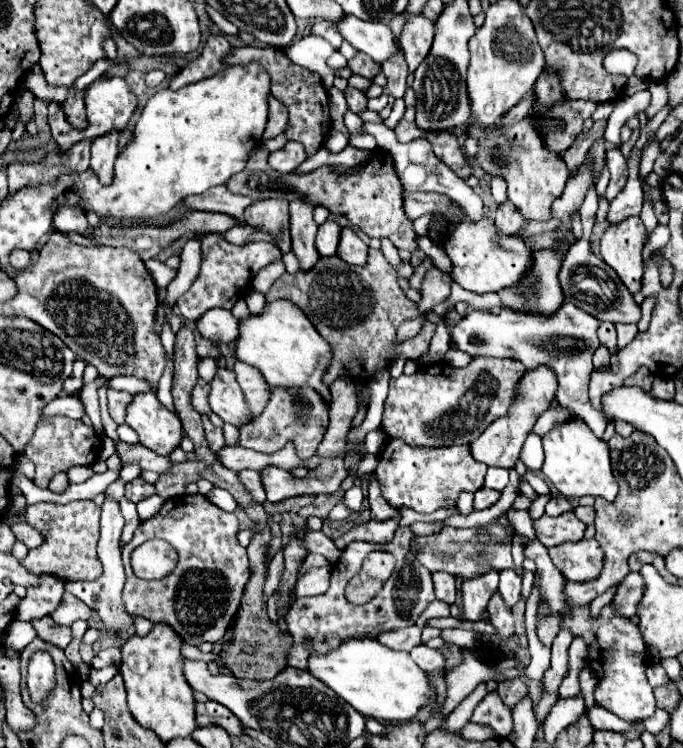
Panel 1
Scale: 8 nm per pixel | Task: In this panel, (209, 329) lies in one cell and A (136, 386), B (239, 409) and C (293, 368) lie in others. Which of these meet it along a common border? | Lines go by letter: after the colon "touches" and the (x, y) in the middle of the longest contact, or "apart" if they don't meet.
A: apart
B: apart
C: touches (238, 331)

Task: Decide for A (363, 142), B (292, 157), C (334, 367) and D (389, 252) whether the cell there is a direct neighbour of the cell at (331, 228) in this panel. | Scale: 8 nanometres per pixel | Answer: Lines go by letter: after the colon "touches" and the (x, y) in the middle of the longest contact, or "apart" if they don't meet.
A: apart
B: apart
C: touches (327, 256)
D: apart

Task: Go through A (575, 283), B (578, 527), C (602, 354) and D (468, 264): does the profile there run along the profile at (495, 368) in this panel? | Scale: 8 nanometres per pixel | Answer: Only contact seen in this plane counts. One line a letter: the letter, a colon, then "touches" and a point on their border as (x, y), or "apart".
A: apart
B: apart
C: apart
D: apart

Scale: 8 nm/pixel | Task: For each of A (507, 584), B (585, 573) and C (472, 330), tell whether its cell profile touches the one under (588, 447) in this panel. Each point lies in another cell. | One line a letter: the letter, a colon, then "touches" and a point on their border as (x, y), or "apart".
A: apart
B: apart
C: touches (588, 425)

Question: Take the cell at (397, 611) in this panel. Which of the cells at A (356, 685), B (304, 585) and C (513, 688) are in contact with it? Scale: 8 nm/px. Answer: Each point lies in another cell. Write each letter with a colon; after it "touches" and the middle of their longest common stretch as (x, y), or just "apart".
A: touches (337, 647)
B: touches (320, 593)
C: apart

